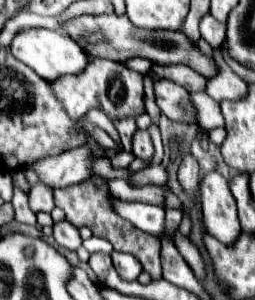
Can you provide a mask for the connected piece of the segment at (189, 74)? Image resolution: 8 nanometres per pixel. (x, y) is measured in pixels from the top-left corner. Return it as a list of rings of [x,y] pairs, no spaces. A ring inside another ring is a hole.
[[[152,65],[152,69],[156,71],[156,79],[158,79],[158,77],[170,79],[170,81],[186,87],[190,93],[194,93],[194,91],[204,93],[204,91],[206,91],[208,79],[200,77],[200,73],[196,73],[196,71],[194,71],[192,67],[188,67],[188,65],[166,65],[166,67]]]

